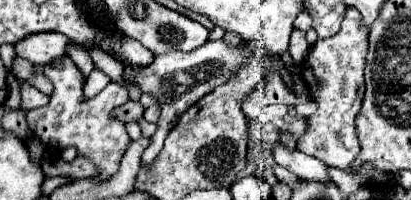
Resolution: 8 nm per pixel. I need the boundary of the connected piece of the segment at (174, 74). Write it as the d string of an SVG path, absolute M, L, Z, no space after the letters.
M207 40L201 48L197 48L193 52L169 52L169 54L157 56L153 60L153 64L141 68L137 72L137 80L135 82L141 86L143 92L155 94L159 104L161 104L159 128L151 136L151 146L141 156L141 166L149 168L151 164L155 164L155 160L157 160L161 148L163 148L165 136L169 134L173 124L177 124L179 116L189 106L199 102L205 94L213 92L213 88L225 84L231 76L235 76L241 68L245 68L251 62L251 58L253 58L253 52L251 52L247 42L231 46L225 40Z

